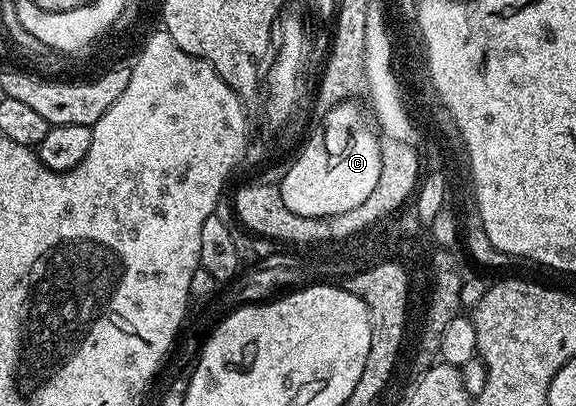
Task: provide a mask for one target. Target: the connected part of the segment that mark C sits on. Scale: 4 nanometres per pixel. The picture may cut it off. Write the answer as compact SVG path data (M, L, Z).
M347 100L321 115L314 135L302 146L294 163L280 181L284 204L296 216L336 216L357 208L372 196L376 180L382 171L382 142L370 135L364 124L363 107L357 101Z

